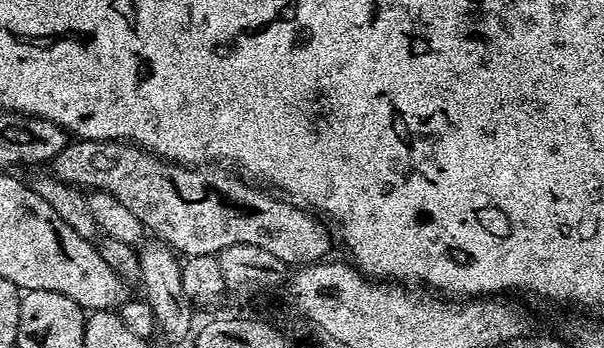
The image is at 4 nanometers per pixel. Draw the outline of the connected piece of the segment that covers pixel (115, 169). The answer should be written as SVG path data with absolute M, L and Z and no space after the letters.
M70 141L53 159L51 170L59 180L77 188L93 186L91 188L105 191L119 200L119 203L142 222L146 231L154 230L157 233L154 235L160 241L168 243L178 255L185 258L208 254L216 256L223 248L231 248L231 244L255 244L259 248L267 248L271 256L279 256L281 262L293 268L320 262L328 255L325 253L329 250L329 230L316 213L289 200L260 202L253 198L254 187L240 177L237 179L229 174L212 174L209 171L212 169L209 168L178 168L131 142Z

